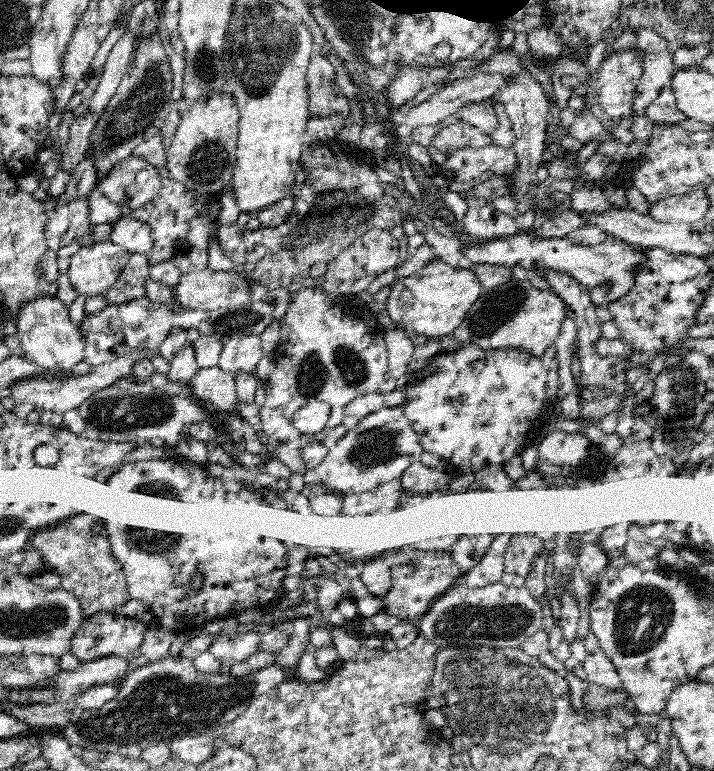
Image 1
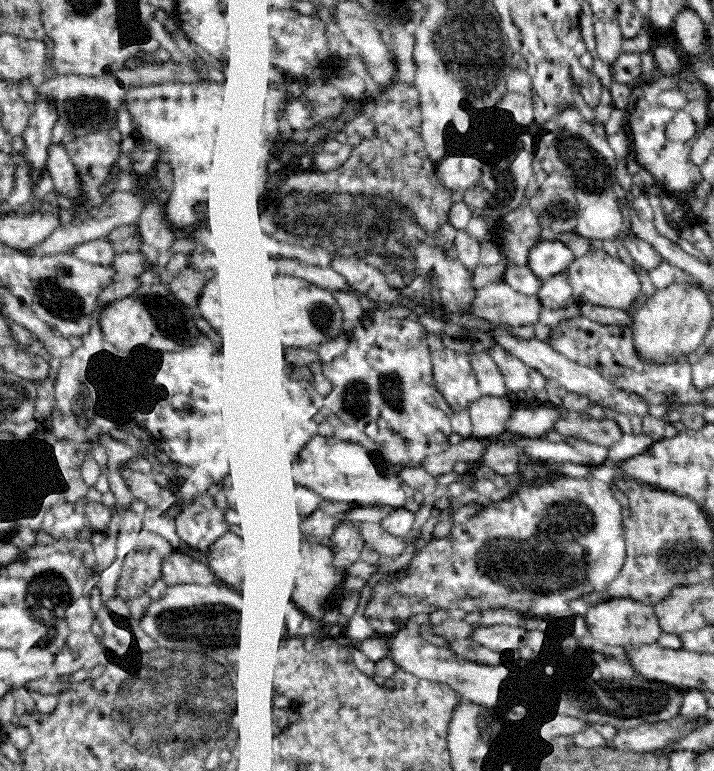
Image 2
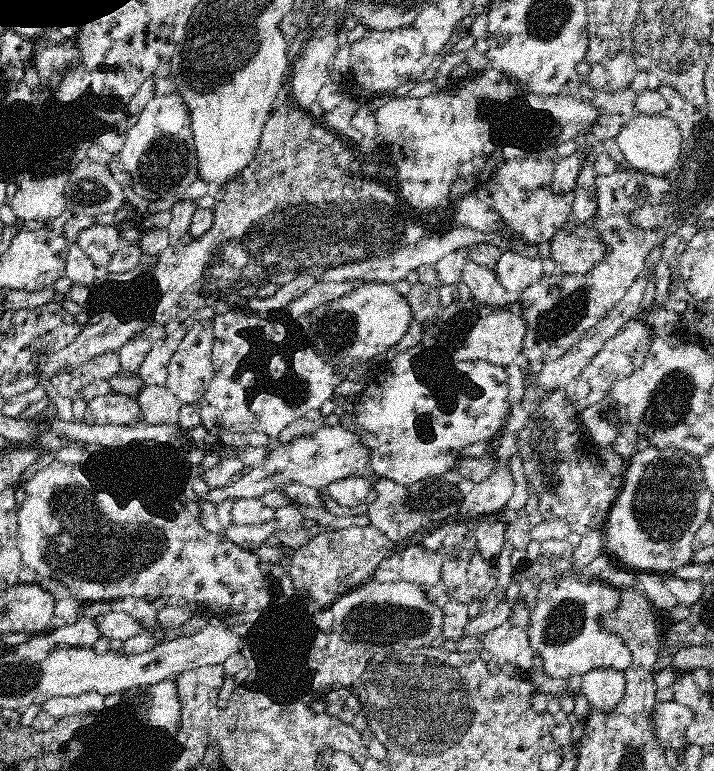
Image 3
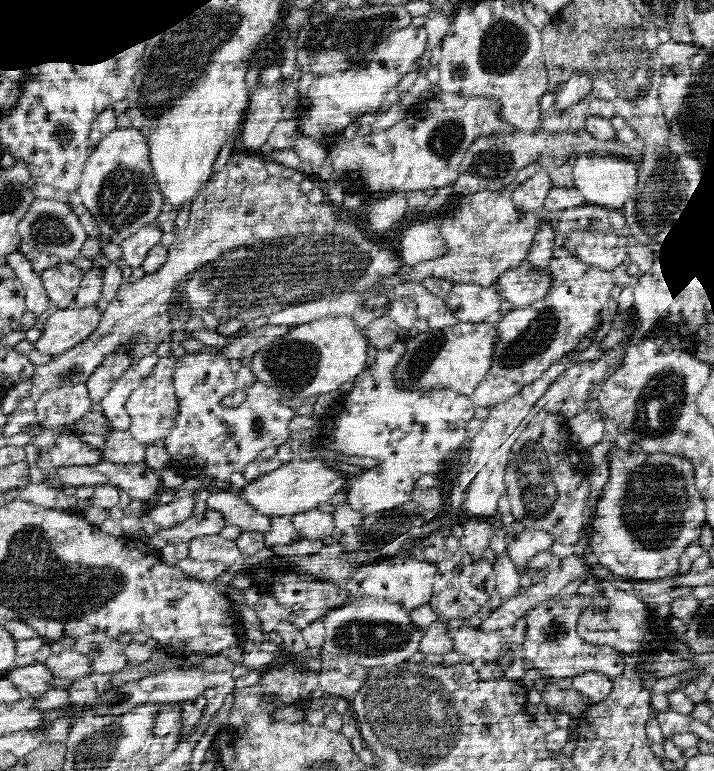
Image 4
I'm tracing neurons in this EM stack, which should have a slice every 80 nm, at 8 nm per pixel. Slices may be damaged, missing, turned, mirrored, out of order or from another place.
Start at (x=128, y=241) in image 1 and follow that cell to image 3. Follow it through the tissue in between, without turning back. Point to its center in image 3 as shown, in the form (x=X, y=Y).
(x=101, y=242)

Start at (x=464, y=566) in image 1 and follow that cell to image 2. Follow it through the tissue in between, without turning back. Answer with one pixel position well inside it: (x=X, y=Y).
(x=199, y=524)

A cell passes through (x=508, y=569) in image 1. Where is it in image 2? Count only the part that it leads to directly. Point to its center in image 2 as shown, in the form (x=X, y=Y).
(x=141, y=566)

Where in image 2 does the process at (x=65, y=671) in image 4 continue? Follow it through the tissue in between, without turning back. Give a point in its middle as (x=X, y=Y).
(x=499, y=639)

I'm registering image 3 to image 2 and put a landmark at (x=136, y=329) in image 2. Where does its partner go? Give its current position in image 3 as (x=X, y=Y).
(x=478, y=349)

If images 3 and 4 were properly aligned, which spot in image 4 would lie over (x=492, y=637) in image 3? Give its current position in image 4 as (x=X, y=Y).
(x=481, y=649)

